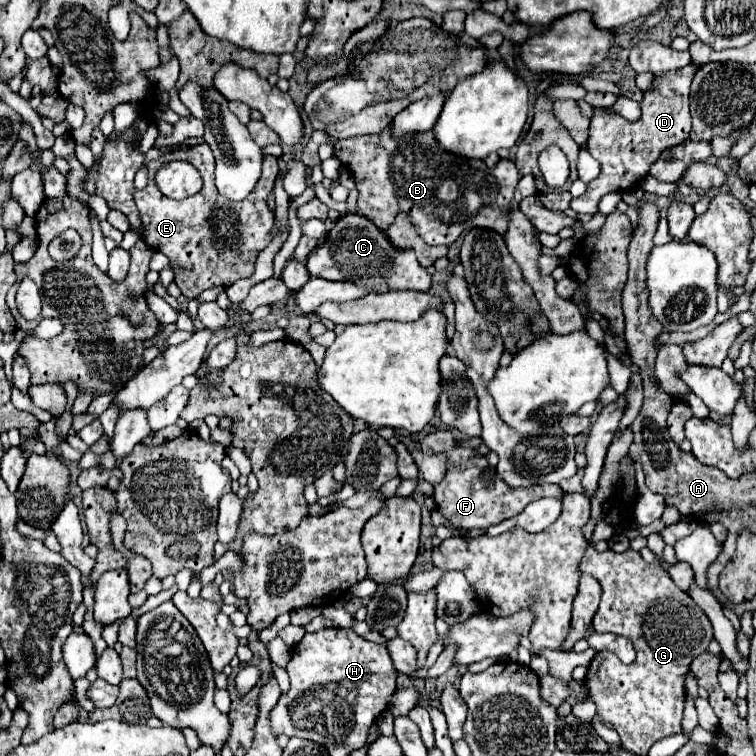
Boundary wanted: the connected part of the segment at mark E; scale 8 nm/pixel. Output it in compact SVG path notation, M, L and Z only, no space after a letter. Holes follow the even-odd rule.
M192 147L186 151L176 151L166 157L160 157L148 163L150 181L142 191L134 193L136 207L140 211L144 241L154 249L164 253L170 259L174 271L174 283L180 287L182 295L188 299L198 297L202 291L212 287L230 287L236 279L250 277L258 253L272 241L270 229L274 223L274 213L268 209L266 199L274 181L278 177L278 159L272 155L264 157L262 177L256 189L240 203L220 197L214 185L214 155L210 147ZM182 159L192 163L202 175L202 189L186 197L184 201L174 201L164 197L156 185L158 165L164 161Z

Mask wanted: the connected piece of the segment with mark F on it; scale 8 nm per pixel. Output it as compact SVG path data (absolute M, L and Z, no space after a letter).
M436 431L430 433L424 441L422 441L422 451L426 455L430 453L440 453L446 451L450 461L448 461L448 473L444 477L442 483L434 485L434 501L436 501L436 509L448 519L448 523L452 527L464 527L464 529L486 529L490 525L498 525L504 519L516 517L524 511L524 507L536 499L542 497L562 497L564 491L560 489L560 485L532 485L528 489L512 489L508 487L500 477L496 477L496 481L492 481L490 485L484 485L480 475L484 473L484 469L488 467L488 461L484 455L474 455L472 449L454 449L454 437L450 431Z

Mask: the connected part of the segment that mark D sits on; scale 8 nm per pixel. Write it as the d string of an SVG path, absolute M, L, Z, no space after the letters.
M688 65L684 69L658 75L654 89L644 93L644 99L640 103L642 115L638 121L628 121L622 115L606 115L606 109L594 109L594 117L590 123L590 137L586 145L590 155L600 161L600 175L588 183L584 195L572 199L570 209L574 213L596 213L602 195L612 191L624 193L638 189L640 181L648 175L658 155L664 149L674 147L688 139L690 133L688 95L696 69L698 69L696 65Z

